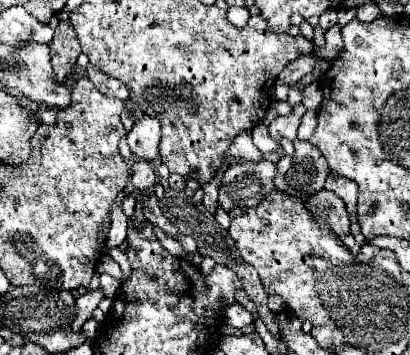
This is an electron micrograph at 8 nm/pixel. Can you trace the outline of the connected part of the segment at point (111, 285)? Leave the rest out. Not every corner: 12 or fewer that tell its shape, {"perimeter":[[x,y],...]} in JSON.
{"perimeter":[[100,274],[100,290],[114,298],[120,290],[120,282],[108,274]]}

